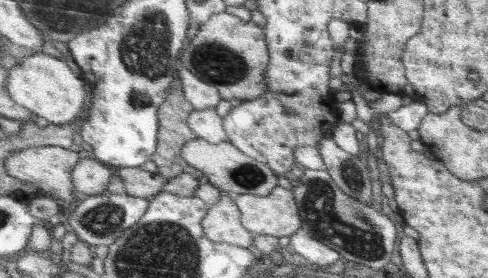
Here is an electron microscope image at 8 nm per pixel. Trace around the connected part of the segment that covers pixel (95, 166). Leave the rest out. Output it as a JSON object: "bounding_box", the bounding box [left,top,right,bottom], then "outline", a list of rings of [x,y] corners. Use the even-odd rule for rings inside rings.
{"bounding_box":[71,155,113,197],"outline":[[[83,155],[80,162],[73,167],[71,177],[75,193],[84,197],[101,194],[113,175],[111,166],[90,155]]]}

